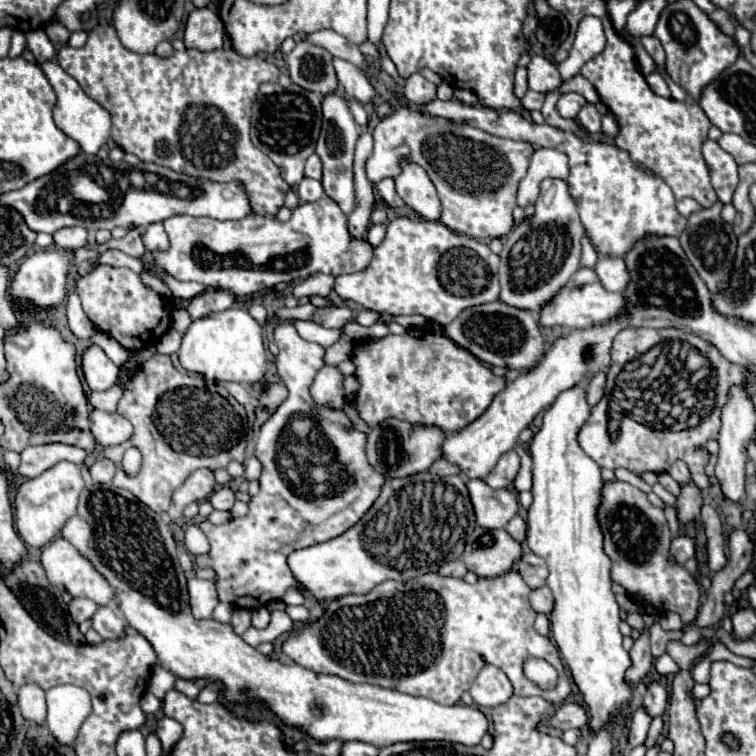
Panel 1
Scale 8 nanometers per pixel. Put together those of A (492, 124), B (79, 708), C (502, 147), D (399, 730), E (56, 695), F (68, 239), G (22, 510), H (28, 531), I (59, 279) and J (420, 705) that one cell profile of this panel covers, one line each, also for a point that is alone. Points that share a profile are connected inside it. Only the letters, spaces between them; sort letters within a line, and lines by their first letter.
A
B E
C
D J
F
G H
I

